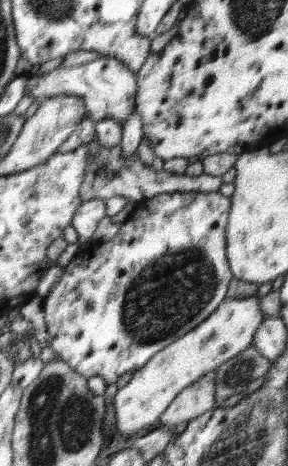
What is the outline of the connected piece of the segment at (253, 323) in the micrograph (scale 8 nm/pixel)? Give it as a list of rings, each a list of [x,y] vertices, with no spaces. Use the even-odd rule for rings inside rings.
[[[257,295],[229,299],[221,310],[216,310],[213,318],[209,318],[209,322],[205,322],[205,326],[197,326],[193,334],[184,334],[179,340],[173,341],[167,350],[160,350],[161,354],[156,354],[151,361],[136,369],[132,379],[114,396],[116,437],[119,438],[120,434],[132,435],[153,424],[185,388],[248,349],[259,326],[267,318],[259,308],[259,299]]]

